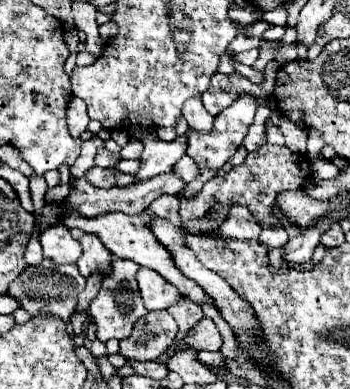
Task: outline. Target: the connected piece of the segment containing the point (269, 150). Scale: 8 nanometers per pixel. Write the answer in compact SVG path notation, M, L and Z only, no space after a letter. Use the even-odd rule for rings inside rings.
M264 143L258 151L248 153L246 161L242 165L238 165L238 167L232 167L232 171L226 173L224 177L212 177L210 181L206 181L202 191L196 197L184 197L182 193L176 193L176 197L180 201L182 221L204 217L204 213L210 211L216 203L222 203L222 205L246 205L248 209L252 209L252 213L256 213L256 221L260 221L260 225L264 225L264 227L284 225L290 233L294 233L298 227L292 225L290 221L278 219L278 215L272 213L270 209L272 209L272 201L276 199L278 191L300 189L308 175L310 175L310 161L304 155L292 153L288 147Z

